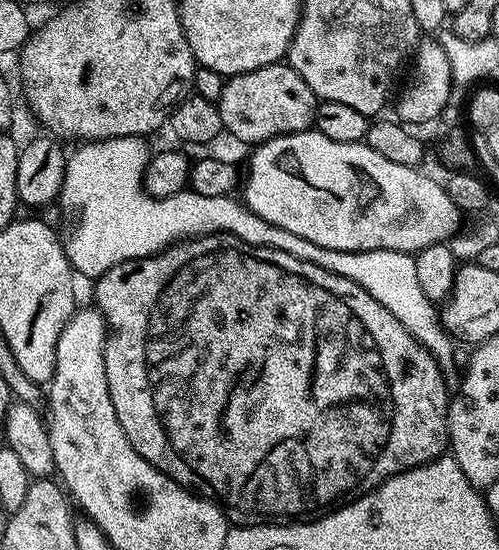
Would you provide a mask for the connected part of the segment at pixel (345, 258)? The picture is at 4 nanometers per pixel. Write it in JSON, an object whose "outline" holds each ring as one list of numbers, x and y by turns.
{"outline":[[140,135,89,140,82,143,79,150,68,155,59,198,69,207,79,210,79,220,69,238,64,241,67,260,78,275,81,273,91,278,90,280,95,280,119,263,132,262,138,258,157,254,177,241,189,237,203,237,206,234,231,234,251,246,273,247,274,250,289,252,299,259,313,262,327,271,353,280,359,287,365,288,387,311,396,316,411,336,423,345,433,346,436,340,439,342,446,340,447,333,442,326,438,307,425,296,418,281,414,255,387,249,360,251,325,249,287,229,272,226,259,214,253,213,246,205,238,199,235,201,230,195,203,196,192,190,186,190,165,198,150,197,143,187,144,170,151,155,151,148,148,148,146,142,148,141]]}

